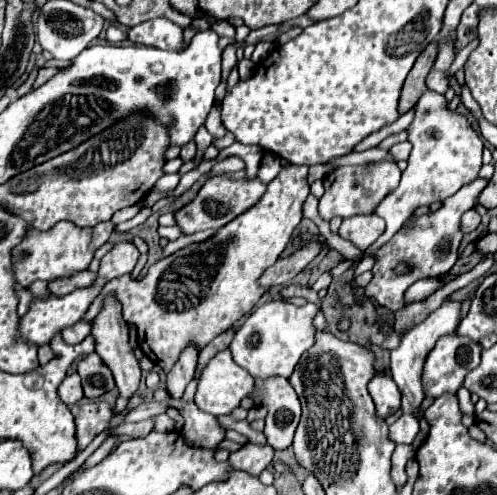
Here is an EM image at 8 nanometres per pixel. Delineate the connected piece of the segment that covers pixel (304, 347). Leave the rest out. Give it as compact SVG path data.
M273 300L257 306L247 318L245 324L237 330L229 350L233 360L245 368L253 378L271 378L283 376L289 378L303 356L315 344L315 326L313 318L319 314L319 306L307 302L305 306L293 306L281 300Z

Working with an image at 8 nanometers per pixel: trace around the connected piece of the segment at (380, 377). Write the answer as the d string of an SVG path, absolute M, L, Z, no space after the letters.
M375 370L375 376L369 382L369 394L375 402L377 414L381 418L391 416L401 406L401 394L393 378L381 370Z

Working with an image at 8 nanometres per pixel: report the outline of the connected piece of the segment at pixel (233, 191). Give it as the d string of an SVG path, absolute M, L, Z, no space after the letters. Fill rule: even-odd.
M215 176L215 178L207 178L207 182L201 186L199 194L185 204L181 210L175 212L175 222L181 228L181 234L195 234L199 230L207 230L207 228L221 228L225 224L229 224L233 218L237 218L241 212L247 212L251 206L255 206L261 196L265 194L267 184L261 182L259 178L253 180L233 180L227 176Z

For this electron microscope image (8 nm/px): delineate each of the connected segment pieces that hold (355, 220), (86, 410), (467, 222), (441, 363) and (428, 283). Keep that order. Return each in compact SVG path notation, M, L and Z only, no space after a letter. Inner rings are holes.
M373 214L345 218L339 228L339 236L351 240L361 250L367 250L381 234L383 234L383 220Z
M103 400L77 404L77 406L71 408L71 412L75 416L77 442L79 442L81 450L85 450L87 444L109 426L109 420L113 416L111 406L107 402L103 402Z
M475 210L465 212L465 218L463 218L463 232L473 232L479 224L481 224L481 216L479 216Z
M459 334L441 336L429 352L423 368L425 394L437 398L445 392L457 392L467 372L477 368L481 344Z
M443 278L441 280L417 280L409 290L407 290L407 302L419 302L419 300L425 300L427 296L431 296L439 286L443 284Z

